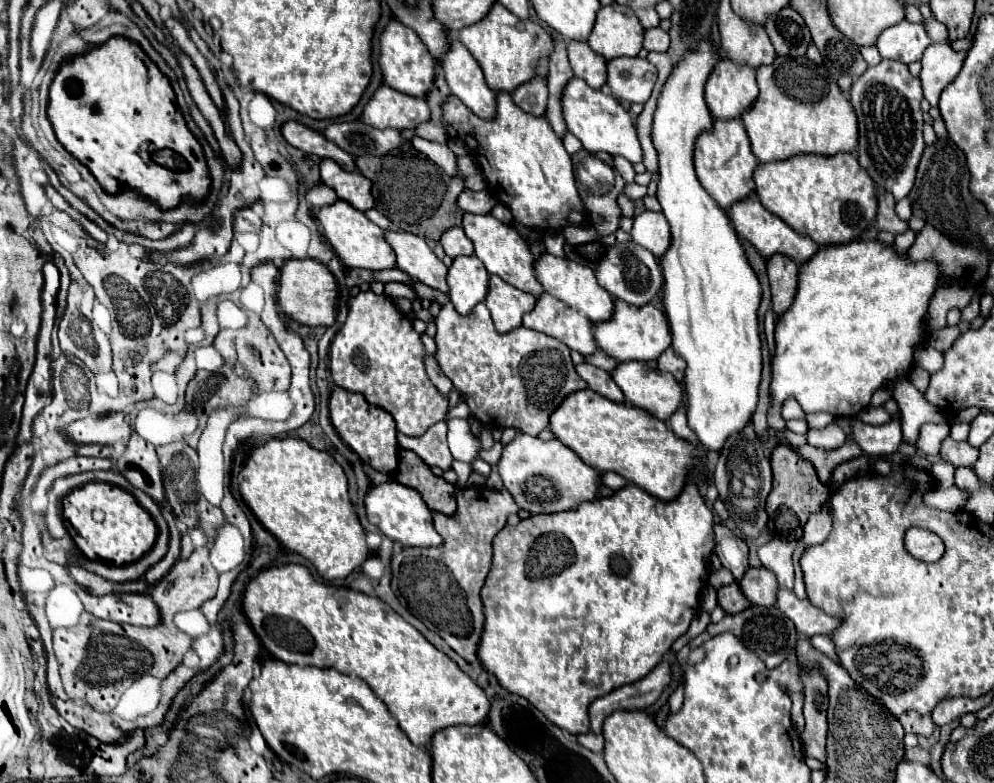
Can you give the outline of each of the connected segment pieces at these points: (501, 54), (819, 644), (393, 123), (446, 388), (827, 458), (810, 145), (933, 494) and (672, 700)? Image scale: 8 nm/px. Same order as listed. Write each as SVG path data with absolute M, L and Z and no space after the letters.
M493 3L491 11L479 23L463 27L459 31L459 41L477 59L485 73L487 85L493 91L503 89L513 93L533 75L547 75L547 57L553 47L553 37L549 35L549 31L529 19L521 21L499 3Z
M815 635L815 637L811 637L811 643L813 643L813 647L819 649L823 655L827 655L827 657L833 659L833 661L837 661L833 641L831 641L827 635Z
M381 85L373 93L369 103L365 105L361 121L365 125L377 127L377 129L415 129L419 123L429 121L429 107L427 107L423 97L411 97L405 93L397 93L395 89L387 87L387 85Z
M427 355L425 357L425 367L427 367L427 375L429 375L431 383L437 387L439 393L443 393L447 397L451 393L451 389L453 389L453 383L449 383L449 379L439 371L437 361L433 359L433 355Z
M847 437L843 447L833 449L833 451L823 451L823 449L803 445L803 447L797 449L797 453L803 455L805 461L815 469L817 477L821 479L821 483L829 483L829 477L831 477L831 471L833 471L835 465L863 455L863 451L857 445L853 445L853 441L849 437Z
M775 57L771 65L761 65L757 69L757 87L759 95L741 115L741 121L759 163L801 153L851 153L857 147L857 117L849 99L839 91L837 81L823 75L807 57Z
M953 487L953 491L931 489L925 493L923 501L927 507L939 509L939 511L957 511L957 507L964 509L967 493L961 493L961 489L957 489L957 487Z
M683 683L677 685L677 689L669 695L669 707L671 707L671 713L677 713L681 709L681 703L683 703Z

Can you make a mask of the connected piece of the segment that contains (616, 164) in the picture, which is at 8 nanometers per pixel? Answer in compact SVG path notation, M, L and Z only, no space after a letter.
M613 157L613 169L623 177L625 183L631 183L633 177L635 177L633 165L627 159L623 159L623 157Z

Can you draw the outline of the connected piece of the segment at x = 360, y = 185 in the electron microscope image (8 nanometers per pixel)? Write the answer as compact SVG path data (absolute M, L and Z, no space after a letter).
M321 159L319 163L321 181L331 187L339 199L345 199L359 211L367 211L373 207L373 195L371 195L371 183L361 173L349 173L343 171L335 161Z

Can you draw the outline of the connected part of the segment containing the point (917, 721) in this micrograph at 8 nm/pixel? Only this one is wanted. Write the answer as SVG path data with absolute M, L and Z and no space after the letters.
M907 711L899 717L905 733L913 733L913 735L923 735L923 737L931 737L935 723L931 721L929 715L921 715L917 711Z

